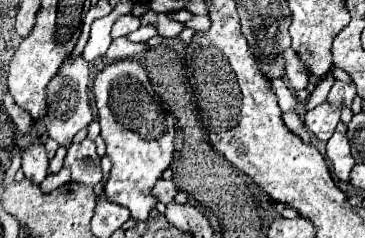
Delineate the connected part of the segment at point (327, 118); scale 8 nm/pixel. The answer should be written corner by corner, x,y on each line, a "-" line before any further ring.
328,103
318,105
304,117
304,127
320,141
328,141
340,121
340,107
328,107

